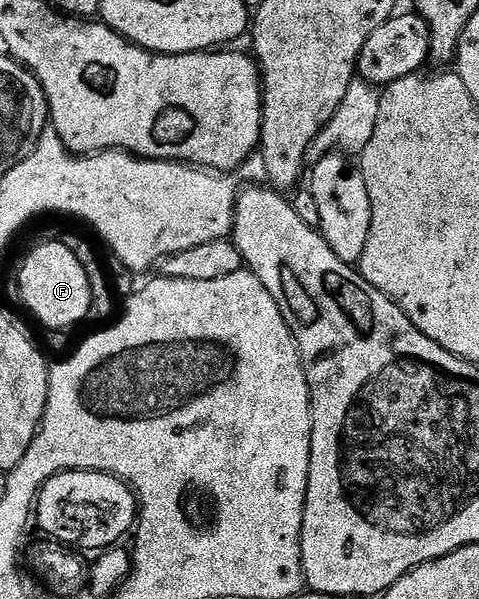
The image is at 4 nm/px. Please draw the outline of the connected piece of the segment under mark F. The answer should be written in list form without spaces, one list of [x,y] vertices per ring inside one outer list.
[[[60,241],[41,243],[21,263],[21,276],[17,283],[21,286],[21,299],[25,307],[45,327],[54,327],[61,331],[64,327],[73,327],[76,323],[85,323],[89,317],[91,305],[91,285],[83,265],[67,245]]]

